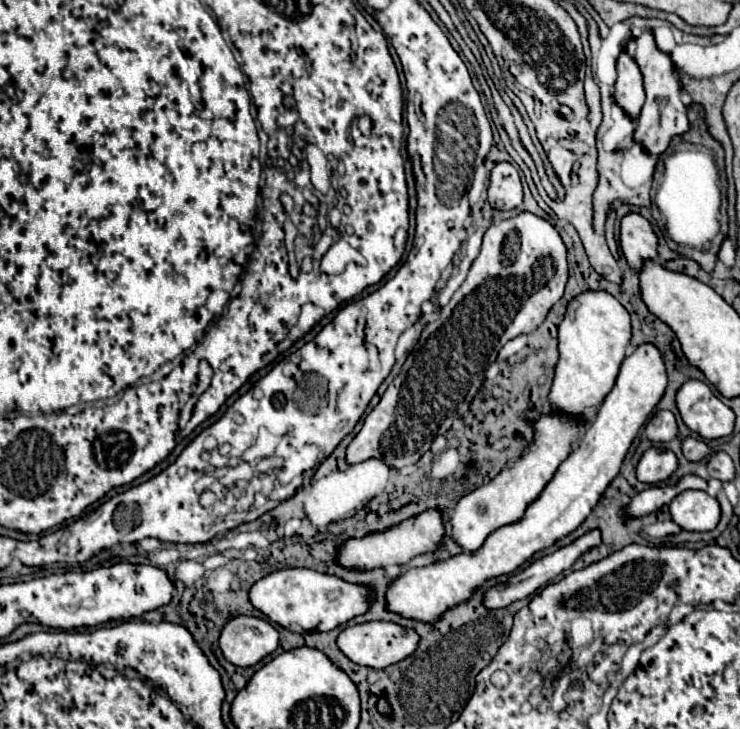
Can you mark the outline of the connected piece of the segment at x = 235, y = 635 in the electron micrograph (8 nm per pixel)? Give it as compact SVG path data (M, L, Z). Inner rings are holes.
M236 616L232 618L220 634L220 650L228 662L234 666L254 666L264 656L278 648L280 634L276 628L256 616Z

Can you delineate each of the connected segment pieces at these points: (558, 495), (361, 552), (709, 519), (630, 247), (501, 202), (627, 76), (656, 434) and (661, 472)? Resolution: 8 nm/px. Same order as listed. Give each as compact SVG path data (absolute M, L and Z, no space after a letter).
M650 342L636 346L624 358L614 388L604 398L596 418L588 424L588 430L584 430L578 446L560 464L554 480L550 480L550 484L542 490L542 496L538 496L538 500L530 504L526 516L518 524L498 528L498 532L490 534L486 538L486 544L478 550L474 558L470 558L470 554L460 554L422 568L410 568L402 572L386 594L388 610L398 612L406 618L426 622L438 620L438 616L446 608L468 600L474 588L480 586L484 580L500 574L510 574L534 552L540 552L556 540L574 532L596 506L598 498L614 480L614 476L620 472L622 460L632 440L636 438L638 430L642 428L654 406L662 400L666 384L668 374L660 350Z
M426 510L420 516L416 516L414 520L406 520L406 524L400 524L398 528L390 528L390 532L378 532L378 534L364 536L360 540L348 540L338 550L338 560L342 566L360 568L360 570L382 568L382 566L386 568L392 564L406 564L418 554L434 552L438 548L442 534L444 534L444 524L442 524L440 512Z
M686 490L670 502L670 514L682 530L708 532L720 522L720 504L702 490Z
M628 214L622 218L620 246L634 272L640 272L646 260L658 260L658 236L650 222L640 214Z
M498 162L490 174L488 202L496 210L512 210L522 204L522 184L518 170L510 162Z
M626 50L620 52L616 68L618 68L618 80L616 80L614 98L616 98L618 106L622 106L622 110L628 116L638 118L640 116L640 108L644 104L642 72L640 72L636 60Z
M660 410L652 416L652 420L646 426L646 436L654 442L670 442L678 436L678 424L676 416L670 410Z
M648 448L636 466L636 478L644 484L656 484L670 478L676 468L678 460L672 450Z

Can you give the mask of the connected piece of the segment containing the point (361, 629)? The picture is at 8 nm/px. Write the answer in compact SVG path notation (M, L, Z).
M366 622L348 626L338 636L338 648L356 664L370 668L386 668L408 658L420 644L420 634L414 628L404 628L396 622Z

